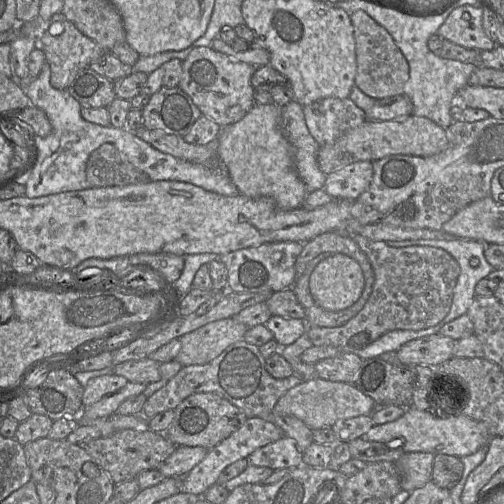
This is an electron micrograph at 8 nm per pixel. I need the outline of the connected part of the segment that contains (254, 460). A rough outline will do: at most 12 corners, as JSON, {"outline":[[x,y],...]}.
{"outline":[[283,436],[256,449],[249,464],[273,470],[303,465],[294,439]]}

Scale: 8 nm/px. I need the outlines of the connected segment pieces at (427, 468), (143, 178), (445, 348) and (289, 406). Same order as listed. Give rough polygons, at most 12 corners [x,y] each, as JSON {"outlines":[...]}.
{"outlines":[[[404,453],[395,463],[402,490],[432,480],[433,453]],[[112,143],[86,164],[89,188],[143,184],[149,176],[123,161]],[[440,333],[405,343],[406,367],[436,366],[453,357],[455,341]],[[302,381],[275,405],[311,430],[371,415],[375,401],[355,385]]]}

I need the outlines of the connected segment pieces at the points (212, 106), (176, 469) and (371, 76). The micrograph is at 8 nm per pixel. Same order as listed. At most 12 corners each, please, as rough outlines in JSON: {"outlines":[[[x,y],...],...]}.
{"outlines":[[[211,47],[182,61],[181,88],[221,127],[254,105],[255,67]],[[176,446],[158,466],[165,478],[183,478],[206,457],[200,446]],[[363,10],[350,18],[355,86],[374,99],[403,94],[409,64]]]}

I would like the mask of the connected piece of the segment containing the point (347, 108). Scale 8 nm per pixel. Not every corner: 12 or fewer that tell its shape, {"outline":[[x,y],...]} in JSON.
{"outline":[[324,98],[302,108],[320,147],[367,121],[349,98]]}

